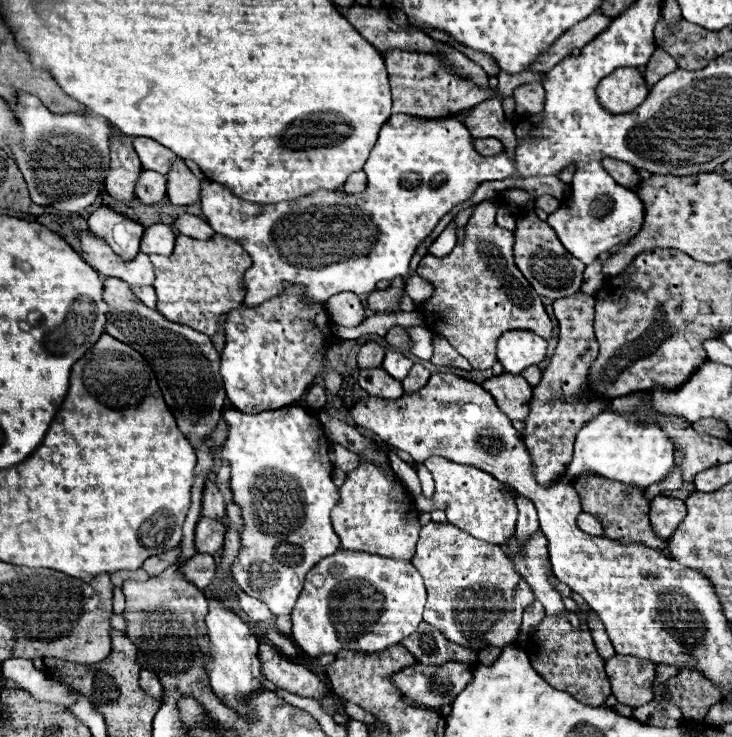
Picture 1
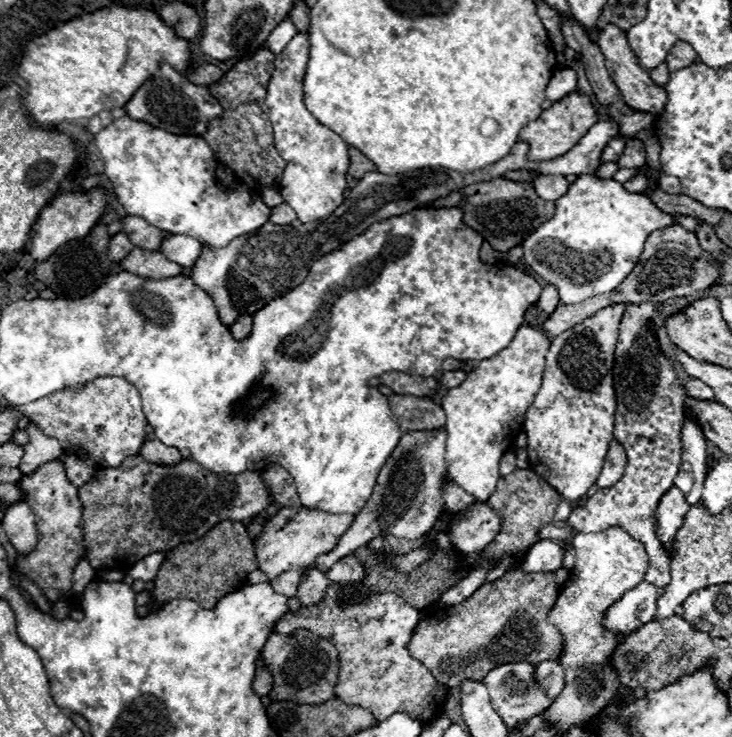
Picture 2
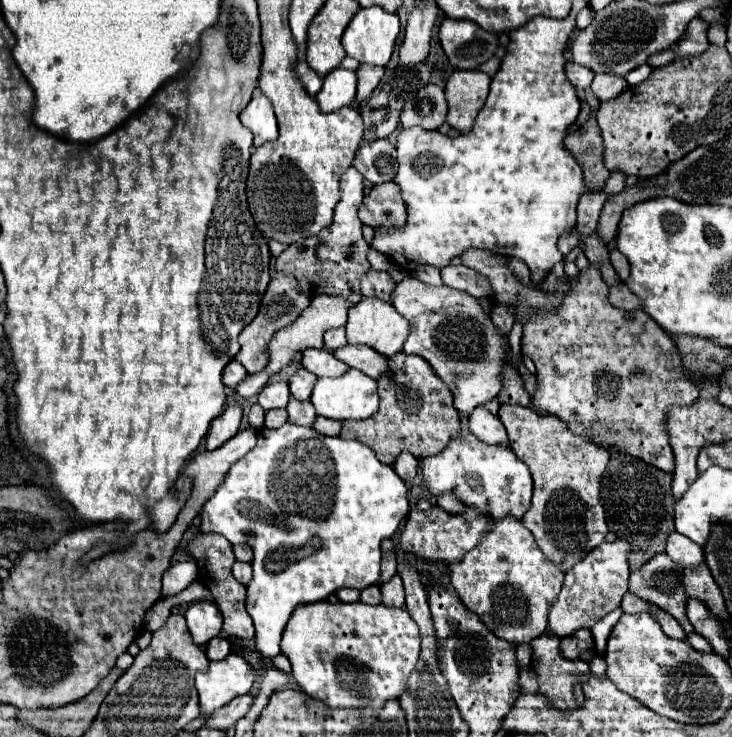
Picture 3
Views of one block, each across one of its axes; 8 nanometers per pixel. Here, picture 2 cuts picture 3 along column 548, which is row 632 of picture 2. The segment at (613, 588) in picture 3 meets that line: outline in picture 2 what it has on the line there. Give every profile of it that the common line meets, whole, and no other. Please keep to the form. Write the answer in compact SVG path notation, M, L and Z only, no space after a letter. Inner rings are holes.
M646 580L636 588L628 590L618 598L604 614L602 626L616 634L630 634L638 630L642 624L654 620L656 614L656 586L650 586Z

